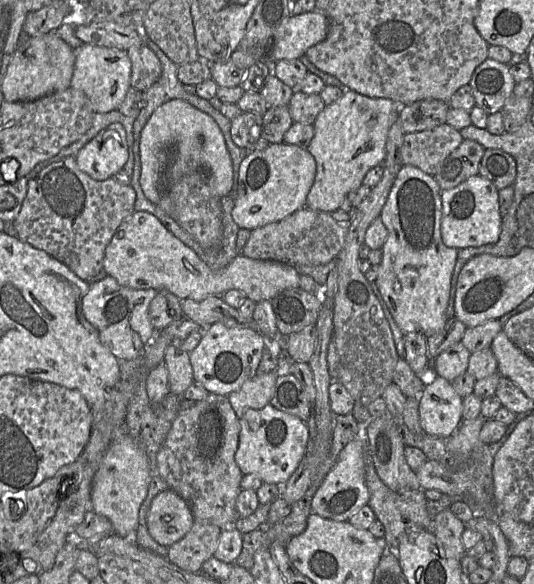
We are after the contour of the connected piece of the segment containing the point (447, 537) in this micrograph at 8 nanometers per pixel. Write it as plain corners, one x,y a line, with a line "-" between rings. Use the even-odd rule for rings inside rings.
449,508
438,513
430,521
430,532
442,544
446,556
459,561
462,560
466,553
462,543
464,529
465,523
458,519

